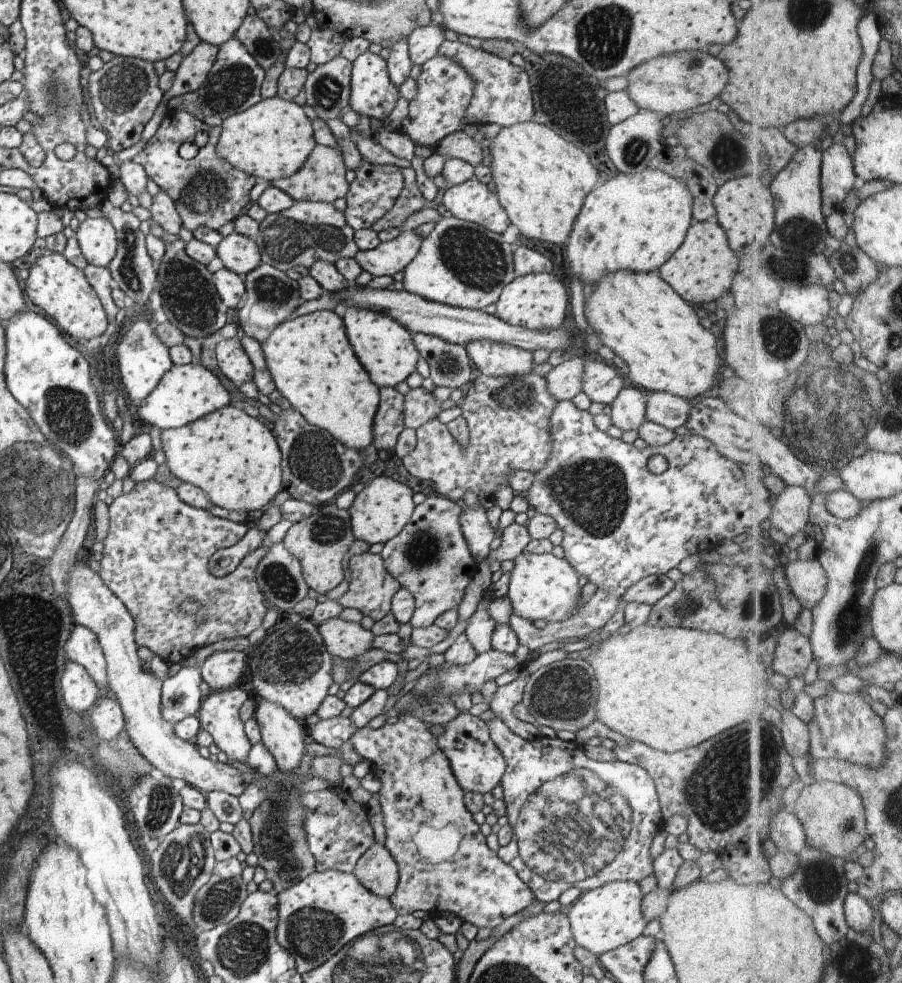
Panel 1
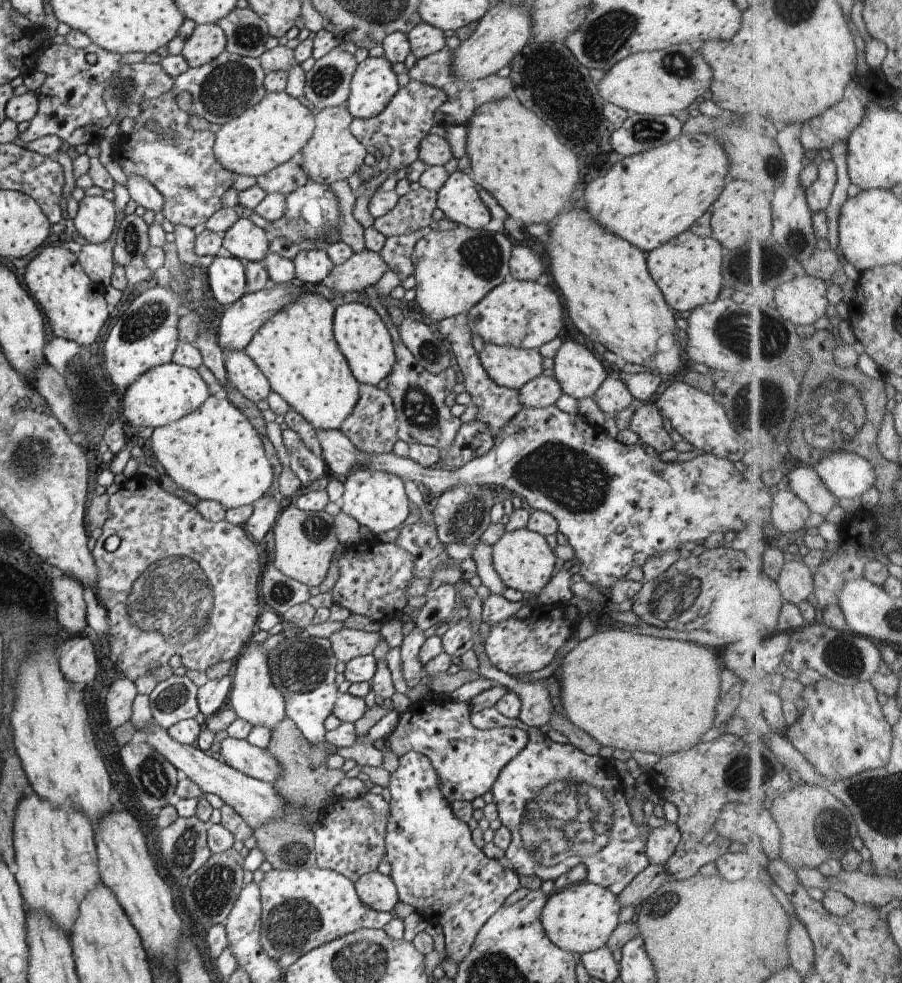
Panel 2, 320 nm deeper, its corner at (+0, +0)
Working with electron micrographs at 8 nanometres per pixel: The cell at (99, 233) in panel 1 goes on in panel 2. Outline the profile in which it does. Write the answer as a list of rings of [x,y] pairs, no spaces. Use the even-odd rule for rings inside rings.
[[[85,196],[73,218],[76,230],[91,243],[101,243],[116,231],[115,204],[103,196]]]

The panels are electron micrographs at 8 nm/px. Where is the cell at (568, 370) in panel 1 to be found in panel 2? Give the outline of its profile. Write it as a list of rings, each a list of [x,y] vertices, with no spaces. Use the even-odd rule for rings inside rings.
[[[540,375],[518,390],[518,398],[524,407],[546,408],[556,404],[563,393],[555,377]]]

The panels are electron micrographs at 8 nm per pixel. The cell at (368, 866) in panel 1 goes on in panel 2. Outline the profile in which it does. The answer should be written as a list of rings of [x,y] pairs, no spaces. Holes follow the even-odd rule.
[[[377,870],[363,874],[355,882],[355,891],[359,899],[372,910],[390,913],[399,901],[397,888],[390,876]]]

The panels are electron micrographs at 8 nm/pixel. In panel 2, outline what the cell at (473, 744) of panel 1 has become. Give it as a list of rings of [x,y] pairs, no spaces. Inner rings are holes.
[[[422,699],[412,703],[405,712],[399,715],[396,728],[386,738],[390,742],[390,748],[399,758],[410,751],[427,756],[438,775],[440,790],[450,804],[454,801],[472,802],[491,790],[491,786],[504,766],[528,744],[528,733],[518,727],[476,728],[471,721],[469,703],[464,701]]]

